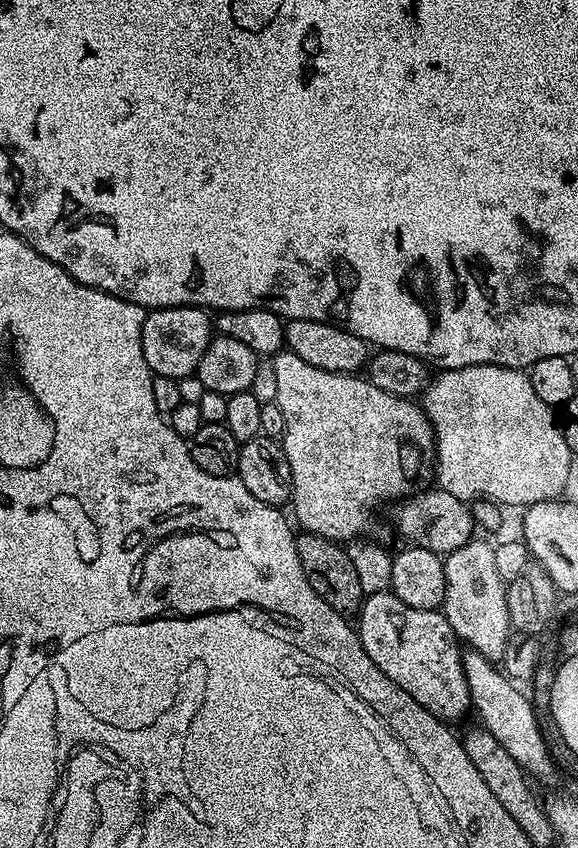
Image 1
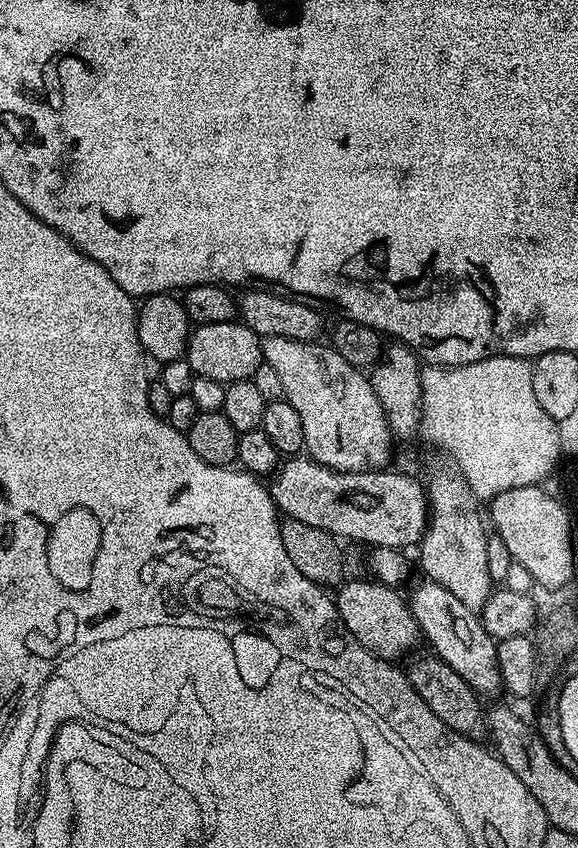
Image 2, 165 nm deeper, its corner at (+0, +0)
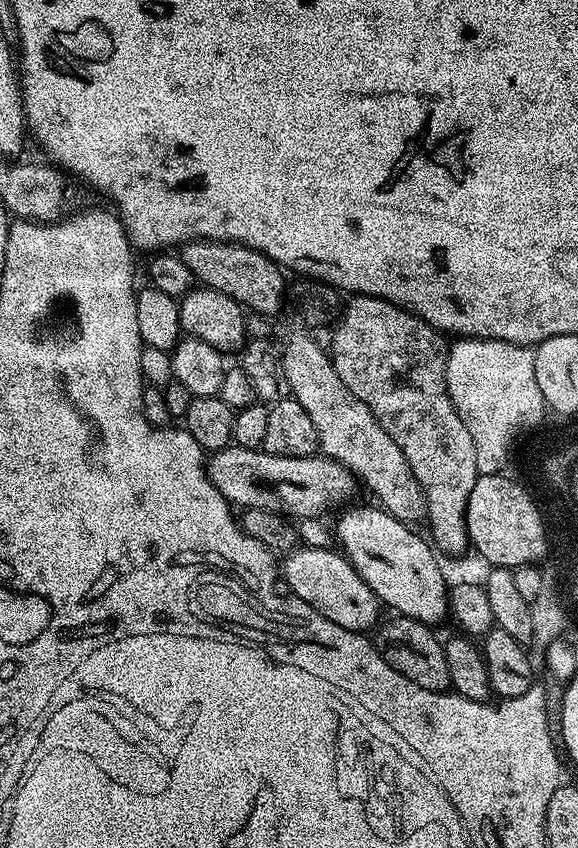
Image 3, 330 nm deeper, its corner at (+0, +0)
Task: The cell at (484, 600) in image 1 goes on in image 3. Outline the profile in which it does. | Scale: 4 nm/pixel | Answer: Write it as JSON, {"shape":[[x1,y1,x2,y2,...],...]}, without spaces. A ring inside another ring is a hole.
{"shape":[[353,295,352,300,343,305,342,311,338,319,335,321,332,332,332,348,330,347,330,357,334,370,337,371,338,377,342,378,342,382,350,388,350,393,356,395,370,408,370,412,374,414,374,418,381,423,381,426,390,434,394,442,398,444,402,454,405,455,406,462,409,463,410,470,413,471,414,478,418,480,421,490,425,496,426,523,432,531,430,535,431,541,441,553,449,552,450,555,456,556,459,552,469,551,468,527,464,519,466,518,466,506,470,502,470,490,474,490,474,482,480,475,478,470,478,458,476,457,476,447,474,446,474,438,470,438,470,430,466,430,466,422,462,422,462,418,458,414,458,410,454,406,454,402,448,393,446,386,446,358,448,357,449,341,446,339,445,333,439,332,434,326,430,326,421,316,416,316,413,312,408,312,405,308,400,308,396,304,391,304,389,300,382,298,374,298,373,296,357,296]]}

